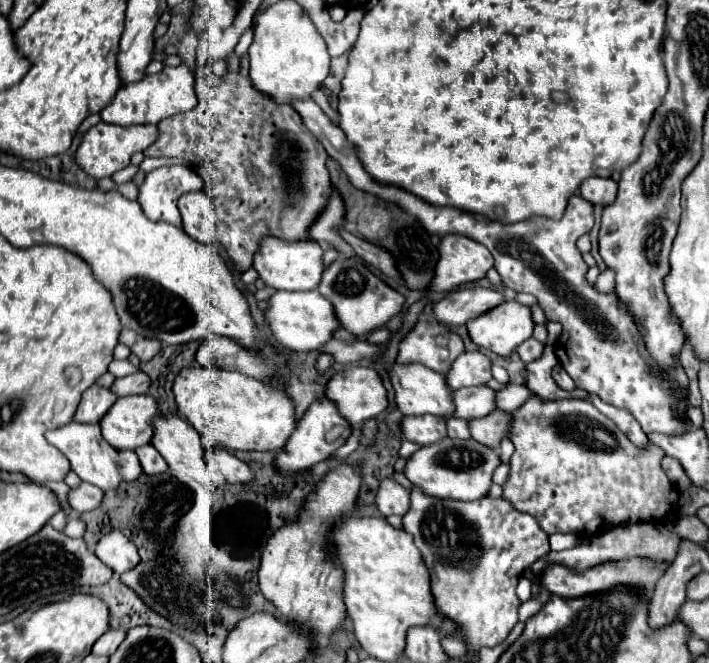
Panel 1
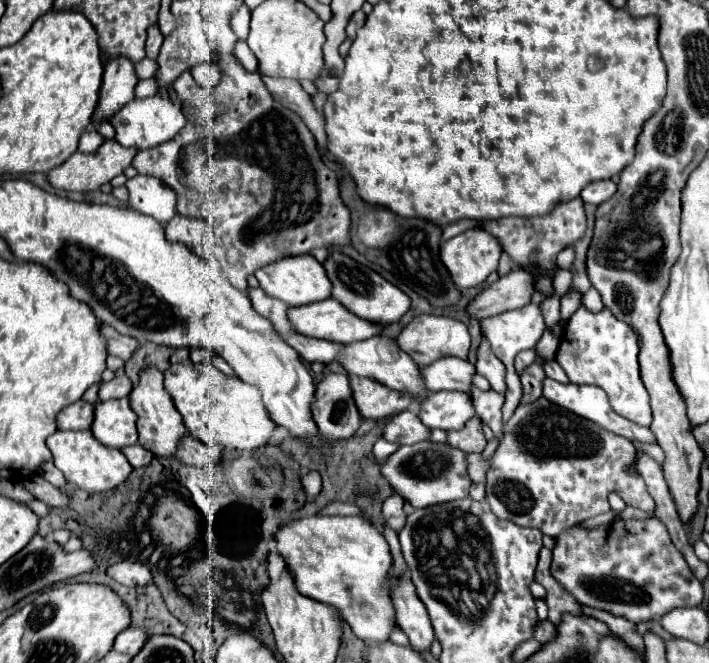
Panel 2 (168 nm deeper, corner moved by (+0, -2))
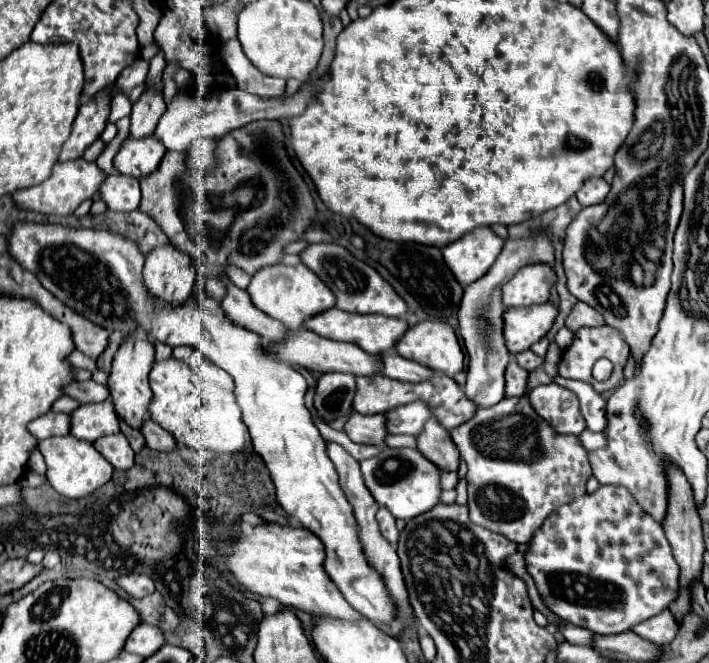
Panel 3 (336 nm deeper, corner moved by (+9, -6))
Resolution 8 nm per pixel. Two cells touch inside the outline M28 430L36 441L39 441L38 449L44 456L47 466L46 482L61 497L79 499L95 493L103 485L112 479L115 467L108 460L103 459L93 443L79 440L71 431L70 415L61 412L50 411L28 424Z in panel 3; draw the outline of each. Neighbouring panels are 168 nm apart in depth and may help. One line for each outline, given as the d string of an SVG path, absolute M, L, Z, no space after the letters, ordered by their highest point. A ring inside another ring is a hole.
M50 411L28 424L28 430L36 441L46 438L65 436L71 431L70 415L61 412Z
M71 433L39 441L39 452L44 456L47 466L46 482L61 497L79 499L95 493L112 479L115 467L103 459L93 443L79 440Z

